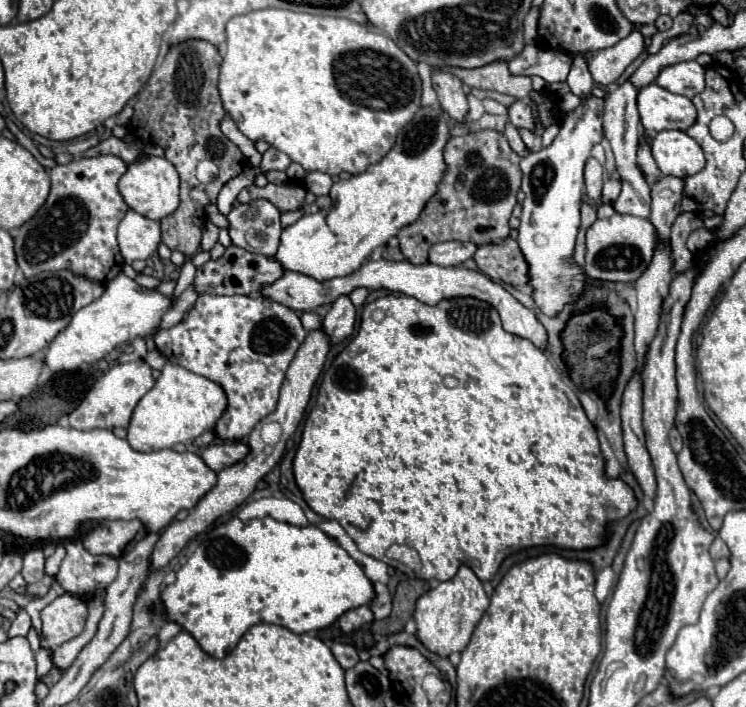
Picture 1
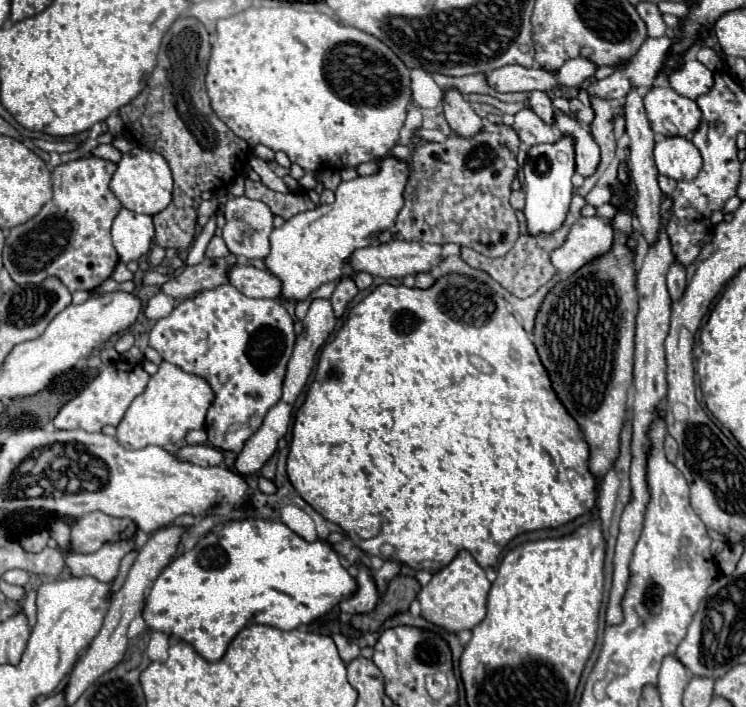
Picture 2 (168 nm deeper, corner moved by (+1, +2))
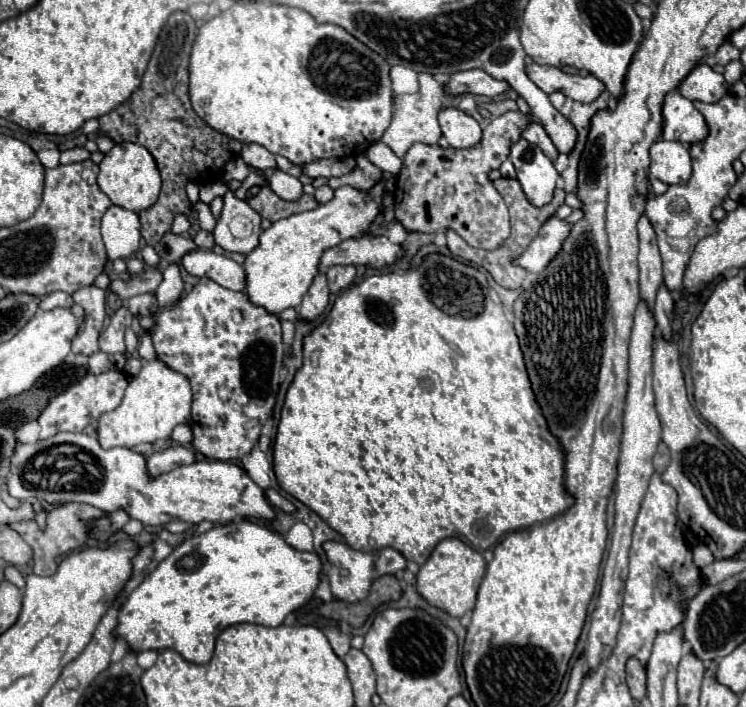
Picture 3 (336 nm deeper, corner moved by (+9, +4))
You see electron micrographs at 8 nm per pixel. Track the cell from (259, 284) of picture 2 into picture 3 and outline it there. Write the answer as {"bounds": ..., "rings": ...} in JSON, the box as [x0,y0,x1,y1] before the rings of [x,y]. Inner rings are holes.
{"bounds":[180,250,246,292],"rings":[[[194,250],[182,256],[180,264],[194,276],[210,278],[220,286],[236,292],[246,290],[246,272],[230,256],[216,254],[210,250]]]}

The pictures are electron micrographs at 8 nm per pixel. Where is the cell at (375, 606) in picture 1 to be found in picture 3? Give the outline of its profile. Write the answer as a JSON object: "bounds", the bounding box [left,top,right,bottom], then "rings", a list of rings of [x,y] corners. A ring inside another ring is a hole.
{"bounds":[376,548,406,576],"rings":[[[382,548],[376,556],[376,574],[384,576],[384,574],[396,574],[398,570],[406,568],[406,560],[404,556],[394,550],[394,548]]]}

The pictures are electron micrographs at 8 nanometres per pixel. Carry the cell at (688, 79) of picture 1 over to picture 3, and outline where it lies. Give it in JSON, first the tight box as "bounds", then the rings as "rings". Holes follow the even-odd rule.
{"bounds":[678,62,728,102],"rings":[[[700,62],[680,82],[678,92],[688,100],[718,102],[724,94],[728,94],[728,86],[726,86],[726,80],[722,74],[714,72],[708,64]]]}

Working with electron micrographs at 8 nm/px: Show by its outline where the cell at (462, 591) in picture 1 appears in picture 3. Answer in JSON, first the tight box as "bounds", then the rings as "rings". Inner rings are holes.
{"bounds":[416,538,486,618],"rings":[[[446,538],[434,548],[428,562],[420,566],[420,572],[416,574],[416,590],[422,598],[426,598],[428,604],[438,606],[440,610],[448,612],[454,618],[460,618],[468,610],[474,610],[476,594],[484,578],[484,570],[486,570],[486,562],[482,554],[472,550],[468,544],[464,544],[458,538]]]}

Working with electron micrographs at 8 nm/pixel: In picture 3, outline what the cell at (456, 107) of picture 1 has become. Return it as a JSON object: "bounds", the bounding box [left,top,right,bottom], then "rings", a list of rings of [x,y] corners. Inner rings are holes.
{"bounds":[438,108,480,148],"rings":[[[442,108],[438,114],[444,138],[452,148],[468,148],[480,140],[480,124],[458,108]]]}

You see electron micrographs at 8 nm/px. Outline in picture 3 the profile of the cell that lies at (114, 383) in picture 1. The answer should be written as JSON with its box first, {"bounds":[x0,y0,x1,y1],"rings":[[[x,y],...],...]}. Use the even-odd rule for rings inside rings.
{"bounds":[38,370,128,438],"rings":[[[108,370],[102,374],[88,374],[74,386],[70,386],[66,392],[54,396],[50,404],[40,414],[38,422],[42,426],[40,438],[50,438],[58,432],[82,432],[88,424],[94,424],[100,420],[102,414],[112,412],[120,406],[124,390],[128,386],[128,376],[122,370]]]}

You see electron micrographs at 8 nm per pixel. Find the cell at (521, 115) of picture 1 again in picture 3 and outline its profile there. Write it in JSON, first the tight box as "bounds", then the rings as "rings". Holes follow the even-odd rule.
{"bounds":[522,122,558,160],"rings":[[[530,122],[530,124],[524,128],[522,138],[524,138],[524,140],[528,140],[528,142],[532,142],[532,144],[536,144],[536,146],[540,146],[548,158],[556,160],[558,150],[556,150],[556,146],[552,144],[550,136],[544,132],[542,124],[538,124],[538,122]]]}

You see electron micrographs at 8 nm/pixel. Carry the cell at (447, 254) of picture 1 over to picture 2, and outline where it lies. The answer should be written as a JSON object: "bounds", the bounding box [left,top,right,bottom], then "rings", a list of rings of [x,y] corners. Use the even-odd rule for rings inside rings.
{"bounds":[344,238,442,278],"rings":[[[392,238],[390,242],[382,242],[376,246],[360,248],[352,252],[350,260],[344,264],[352,272],[368,272],[372,276],[380,278],[404,278],[408,274],[418,274],[418,272],[428,272],[430,266],[438,266],[442,260],[440,256],[440,246],[438,244],[426,244],[426,242],[406,242],[400,238]]]}

